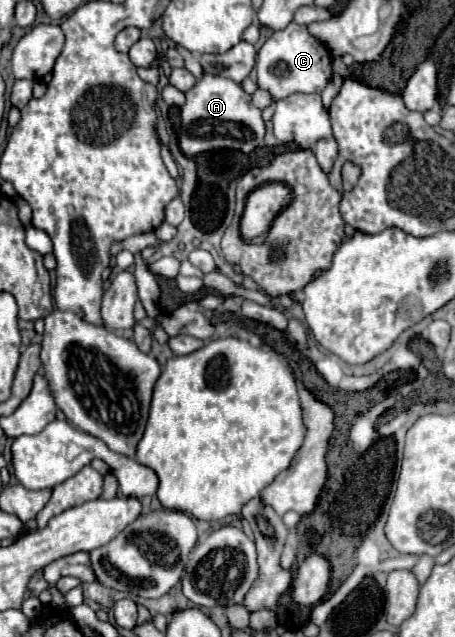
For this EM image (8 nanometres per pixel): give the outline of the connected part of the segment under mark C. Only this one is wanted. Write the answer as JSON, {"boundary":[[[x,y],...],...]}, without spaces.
{"boundary":[[[290,22],[284,30],[274,32],[264,42],[260,52],[256,54],[258,86],[268,90],[274,100],[286,98],[294,92],[306,92],[306,94],[316,92],[316,94],[320,94],[332,76],[330,62],[332,62],[330,50],[320,40],[310,36],[306,26]]]}

